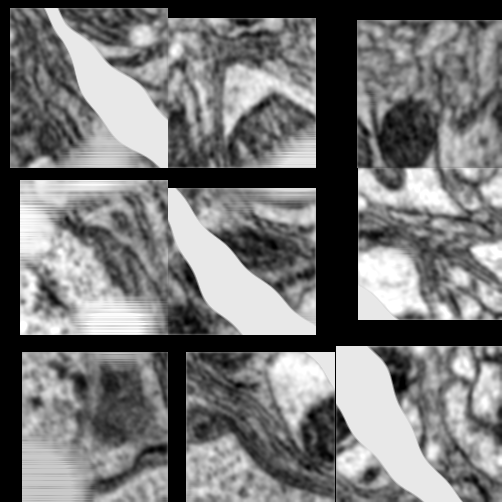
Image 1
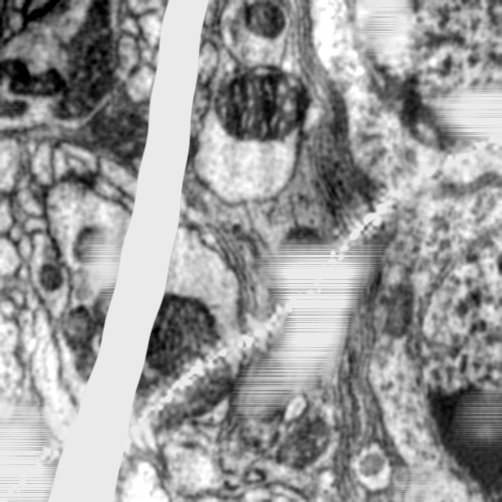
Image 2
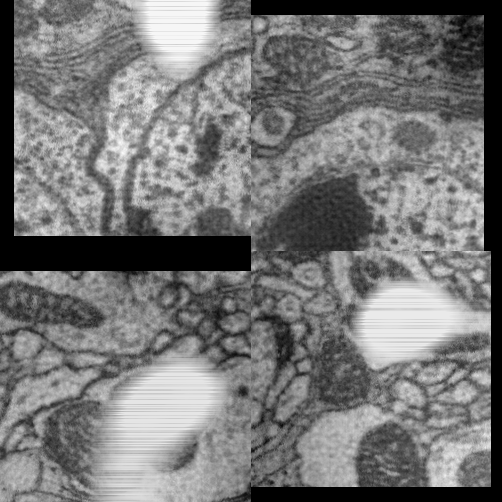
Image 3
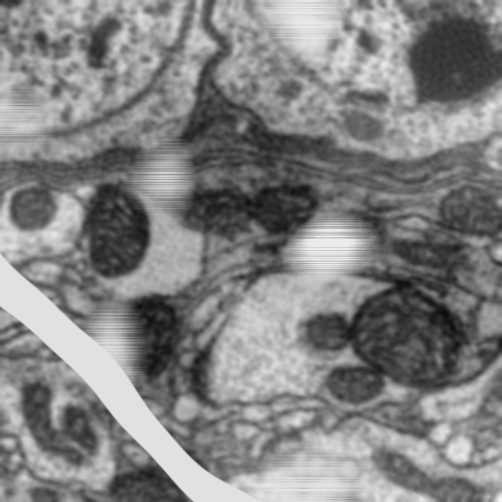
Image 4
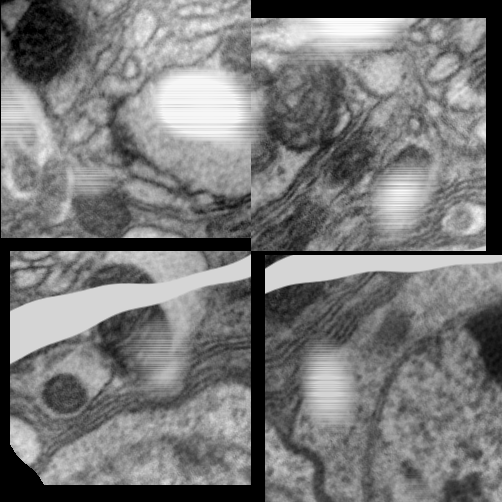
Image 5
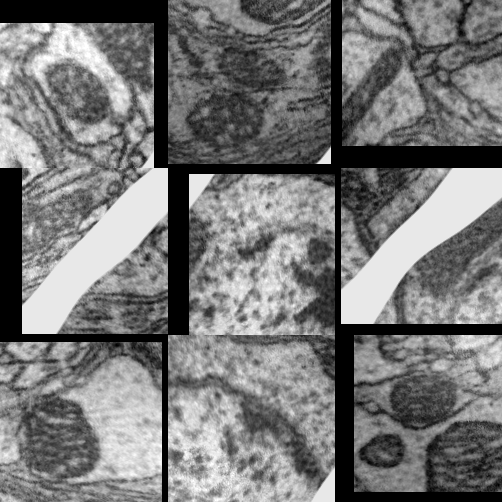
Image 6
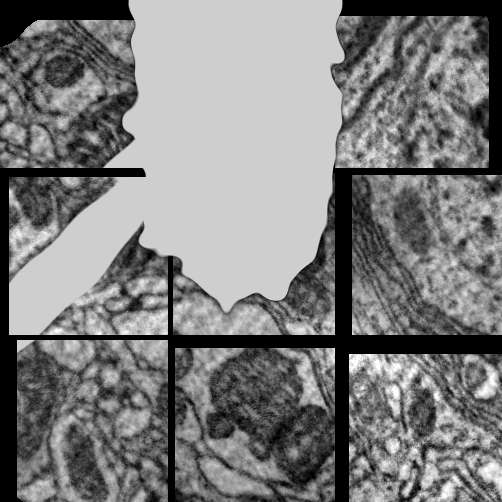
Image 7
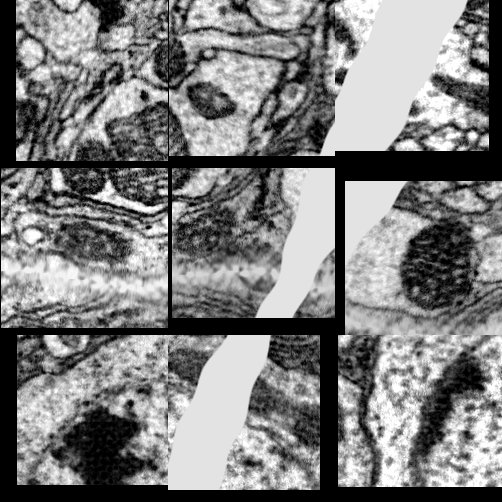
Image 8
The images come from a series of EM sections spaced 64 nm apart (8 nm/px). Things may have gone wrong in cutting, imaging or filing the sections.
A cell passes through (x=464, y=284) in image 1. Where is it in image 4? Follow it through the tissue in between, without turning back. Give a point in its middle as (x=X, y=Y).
(x=75, y=299)

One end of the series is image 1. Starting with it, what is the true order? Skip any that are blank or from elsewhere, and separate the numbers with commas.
1, 6, 8, 7, 2, 5, 3, 4

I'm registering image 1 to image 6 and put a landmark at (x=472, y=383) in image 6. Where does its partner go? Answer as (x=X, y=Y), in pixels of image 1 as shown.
(x=391, y=88)

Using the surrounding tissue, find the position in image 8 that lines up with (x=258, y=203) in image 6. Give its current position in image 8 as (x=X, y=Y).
(x=143, y=359)

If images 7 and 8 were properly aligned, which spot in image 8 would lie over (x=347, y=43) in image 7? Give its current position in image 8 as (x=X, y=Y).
(x=427, y=460)

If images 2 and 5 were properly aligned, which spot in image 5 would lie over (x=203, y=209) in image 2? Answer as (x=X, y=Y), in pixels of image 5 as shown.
(x=174, y=213)

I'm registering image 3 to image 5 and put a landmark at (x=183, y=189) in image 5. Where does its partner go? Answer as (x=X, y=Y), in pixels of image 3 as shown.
(x=267, y=412)

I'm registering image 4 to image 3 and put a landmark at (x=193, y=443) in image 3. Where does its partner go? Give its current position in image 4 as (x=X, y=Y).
(x=300, y=334)

